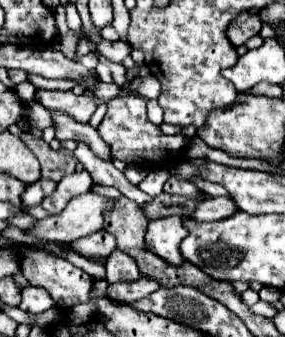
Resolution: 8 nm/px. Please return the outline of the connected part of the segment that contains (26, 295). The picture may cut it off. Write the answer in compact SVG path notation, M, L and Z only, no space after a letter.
M28 286L22 290L22 304L20 310L28 312L28 314L40 314L48 308L52 308L52 298L48 296L48 292L44 292L42 288L36 286Z

